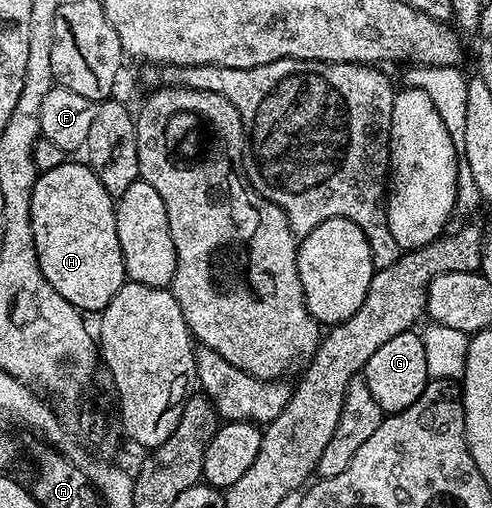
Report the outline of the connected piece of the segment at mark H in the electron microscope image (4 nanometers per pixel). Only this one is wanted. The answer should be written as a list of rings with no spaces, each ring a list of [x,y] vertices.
[[[66,161],[55,169],[38,174],[33,186],[33,196],[29,202],[29,220],[43,277],[47,277],[50,285],[78,311],[100,313],[105,310],[111,297],[119,293],[121,286],[127,282],[127,276],[117,236],[114,196],[109,195],[107,189],[103,189],[93,168],[84,162],[81,163]]]

